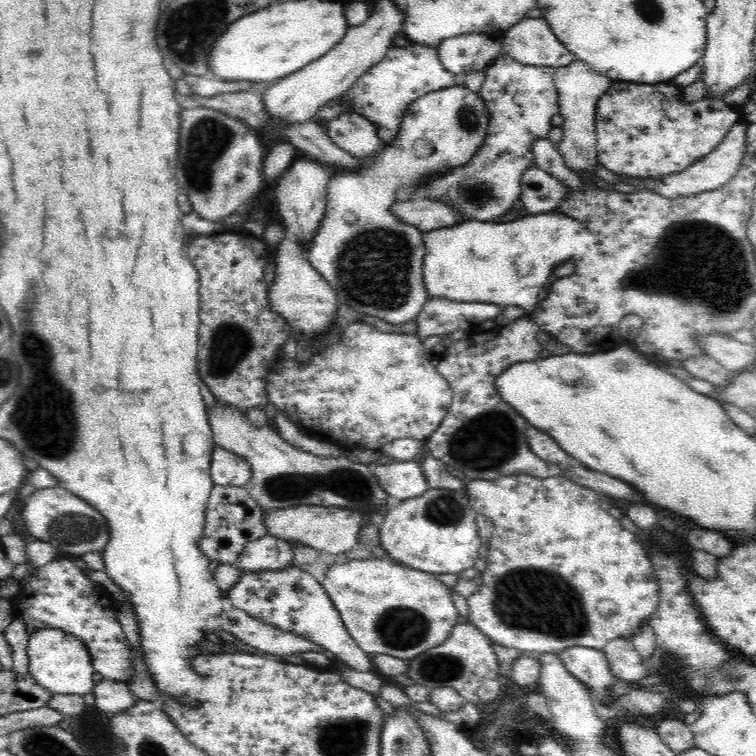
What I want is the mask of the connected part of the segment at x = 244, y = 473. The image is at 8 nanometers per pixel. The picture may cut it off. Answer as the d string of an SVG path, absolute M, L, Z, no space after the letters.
M215 445L211 452L210 475L214 485L244 486L250 482L252 471L240 455Z

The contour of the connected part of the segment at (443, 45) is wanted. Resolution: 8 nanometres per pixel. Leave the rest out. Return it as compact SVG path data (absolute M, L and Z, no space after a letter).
M468 33L446 38L439 42L436 49L444 68L456 76L456 85L464 85L461 79L466 72L485 71L502 54L501 40L484 33Z

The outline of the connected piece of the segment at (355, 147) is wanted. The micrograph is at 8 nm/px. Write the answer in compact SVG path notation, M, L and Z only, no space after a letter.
M342 113L336 118L329 120L327 122L327 133L330 140L339 146L342 150L349 152L352 156L356 158L361 158L363 156L370 156L373 154L374 150L378 147L382 147L382 142L380 137L377 135L377 130L372 124L371 120L364 118L358 113Z

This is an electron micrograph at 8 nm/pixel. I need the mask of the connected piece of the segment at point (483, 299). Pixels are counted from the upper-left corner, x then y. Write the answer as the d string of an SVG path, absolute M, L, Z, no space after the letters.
M554 211L500 224L471 219L426 232L424 285L431 297L444 296L458 302L512 304L522 306L532 314L538 292L553 271L559 264L574 259L583 248L584 232L583 225L576 219Z

